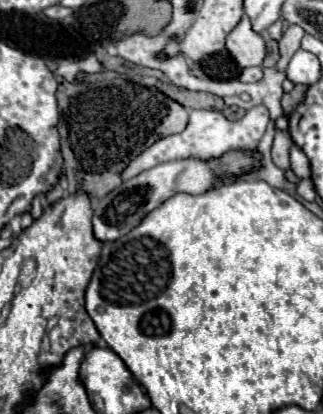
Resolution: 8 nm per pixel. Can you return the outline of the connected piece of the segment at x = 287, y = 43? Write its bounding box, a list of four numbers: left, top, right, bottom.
[276,25,304,71]

